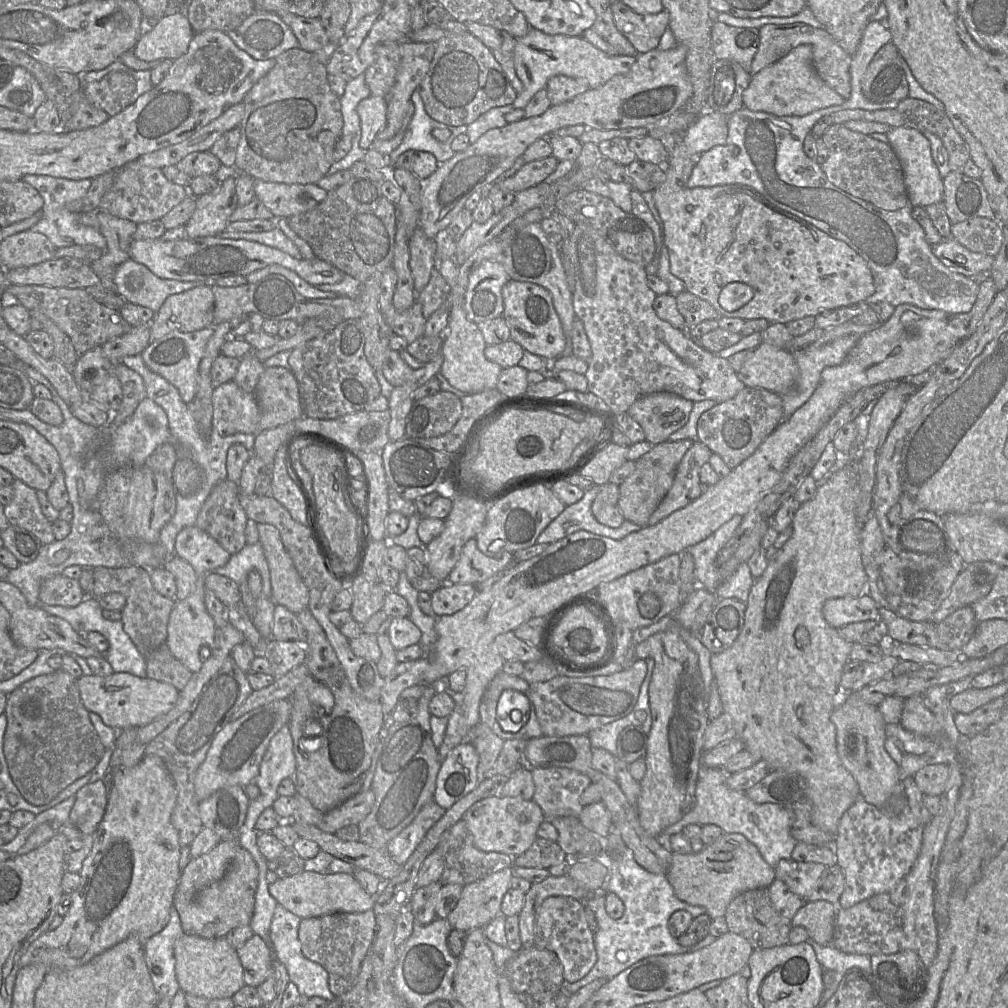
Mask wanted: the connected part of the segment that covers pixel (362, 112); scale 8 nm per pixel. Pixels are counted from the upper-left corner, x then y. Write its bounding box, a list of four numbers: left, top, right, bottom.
[356,95,387,151]

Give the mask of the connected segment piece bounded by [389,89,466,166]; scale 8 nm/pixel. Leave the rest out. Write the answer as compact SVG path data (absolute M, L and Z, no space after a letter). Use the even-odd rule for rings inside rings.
M416 89L410 101L414 112L401 143L389 154L391 166L394 166L397 158L407 150L429 152L435 156L439 164L445 162L455 153L451 148L452 141L456 136L465 134L466 126L447 126L430 118ZM434 129L447 129L451 137L445 142L440 142L432 134Z

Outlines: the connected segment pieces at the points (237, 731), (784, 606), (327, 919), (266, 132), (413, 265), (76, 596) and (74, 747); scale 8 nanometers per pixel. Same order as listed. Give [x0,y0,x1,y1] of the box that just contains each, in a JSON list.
[[194,698,292,802],[710,460,867,835],[298,911,376,997],[234,48,343,185],[408,227,437,294],[39,574,85,607],[3,669,106,806]]

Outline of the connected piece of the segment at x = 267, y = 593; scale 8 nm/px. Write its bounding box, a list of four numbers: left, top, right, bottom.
[209,542,272,598]

